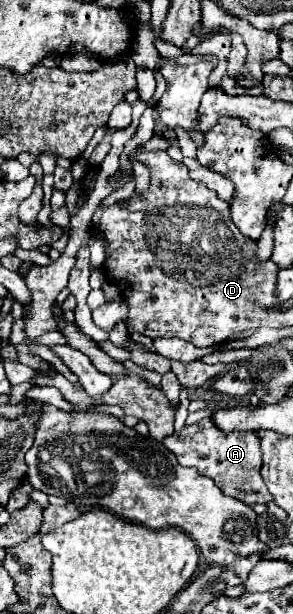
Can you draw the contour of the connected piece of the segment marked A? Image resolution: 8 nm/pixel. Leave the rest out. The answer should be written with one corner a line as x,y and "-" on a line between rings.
204,418
192,426
184,426
182,432
174,432
162,442
170,452
176,454
182,466
194,466
202,476
212,478
218,488
226,496
234,496
244,500
248,506
258,502
268,504
274,502
272,494
264,486
260,468
262,468
262,450
260,436
256,432
238,432
238,434
222,434
210,418

